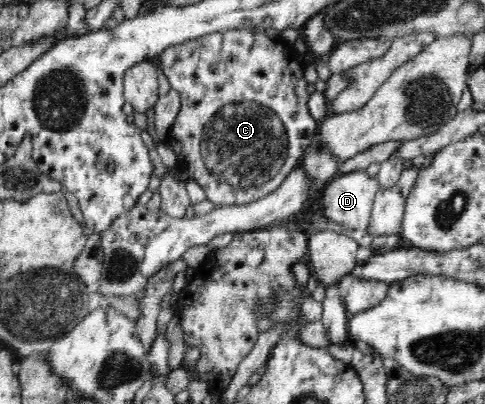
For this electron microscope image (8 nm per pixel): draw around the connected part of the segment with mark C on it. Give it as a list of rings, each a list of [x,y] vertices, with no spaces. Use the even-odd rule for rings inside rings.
[[[237,28],[236,30],[228,30],[226,32],[216,32],[196,39],[186,40],[184,43],[172,44],[165,49],[155,62],[158,62],[160,69],[164,72],[170,88],[176,89],[181,97],[181,106],[169,129],[165,142],[170,144],[174,150],[177,159],[177,167],[179,171],[185,171],[198,186],[202,186],[208,201],[216,205],[242,205],[255,202],[258,198],[264,198],[271,194],[284,181],[284,178],[296,169],[302,163],[305,155],[310,151],[314,141],[319,133],[320,123],[314,120],[308,112],[308,98],[310,94],[306,90],[308,83],[304,77],[306,67],[302,65],[300,57],[295,45],[274,45],[272,39],[266,37],[265,31],[253,31],[247,28]]]

